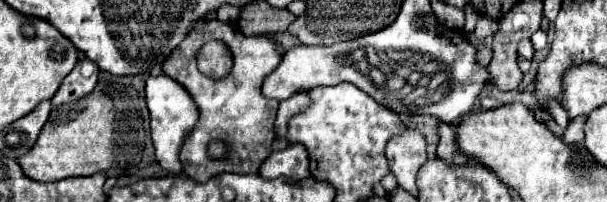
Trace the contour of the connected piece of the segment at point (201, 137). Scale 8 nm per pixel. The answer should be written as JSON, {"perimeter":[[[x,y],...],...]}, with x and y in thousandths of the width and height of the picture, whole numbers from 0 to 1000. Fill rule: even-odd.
{"perimeter":[[[348,94],[334,134],[318,144],[305,203],[278,272],[278,292],[269,312],[269,361],[298,411],[328,540],[328,599],[295,748],[301,856],[308,876],[325,886],[325,906],[338,906],[341,886],[364,856],[420,866],[427,847],[430,807],[446,767],[446,718],[453,698],[450,609],[460,530],[460,500],[437,490],[430,470],[430,411],[460,322],[460,302],[463,272],[456,262],[450,193],[407,183],[387,124],[364,114],[361,94]],[[341,203],[371,213],[384,272],[384,332],[367,391],[344,391],[341,371],[325,361],[325,262]],[[348,688],[364,688],[374,718],[374,787],[351,797],[341,777],[341,708]]]}

